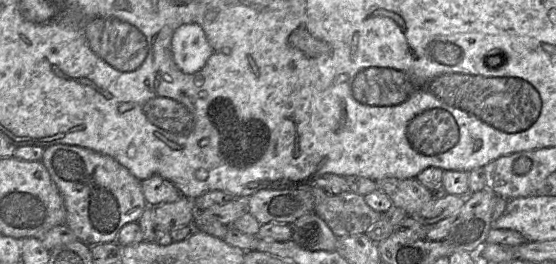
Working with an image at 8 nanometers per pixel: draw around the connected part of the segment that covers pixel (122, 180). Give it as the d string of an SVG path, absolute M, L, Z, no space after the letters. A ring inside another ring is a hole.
M54 144L45 148L41 162L64 200L65 224L89 246L116 241L121 228L138 221L148 206L141 181L108 155L77 145Z

